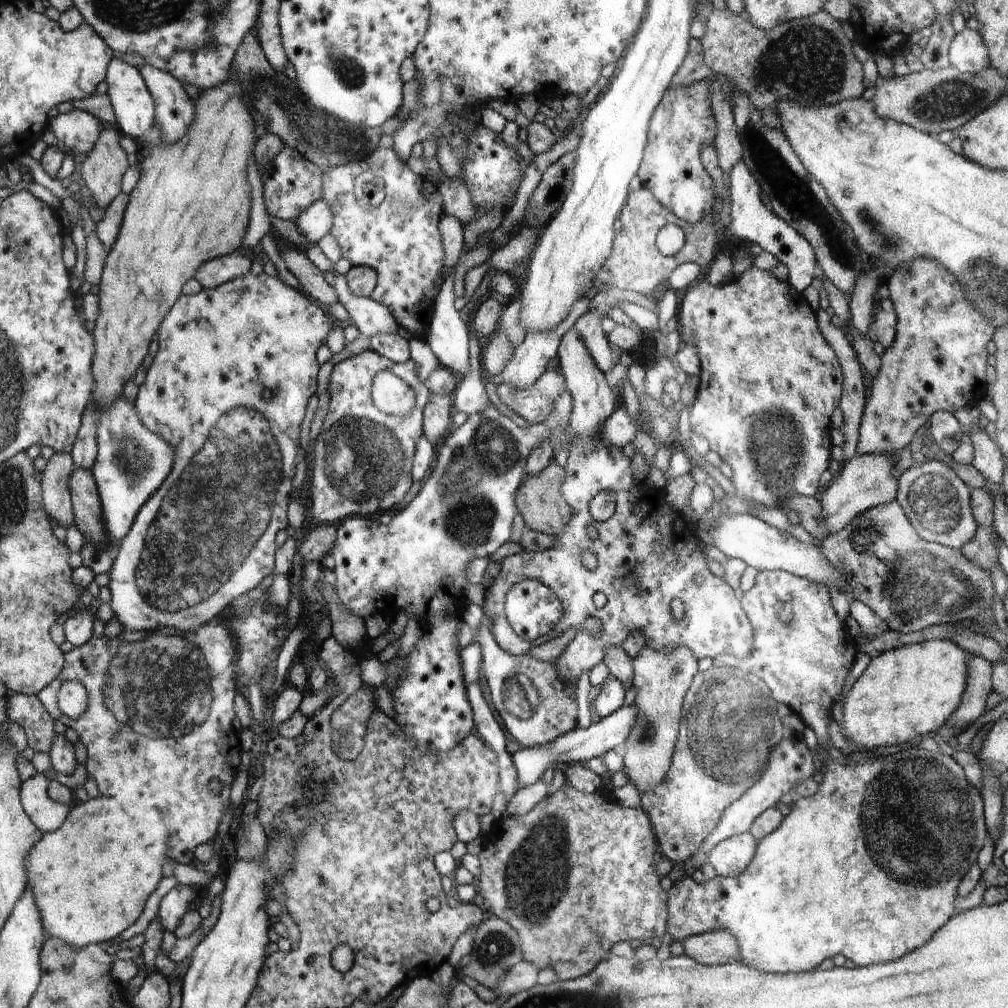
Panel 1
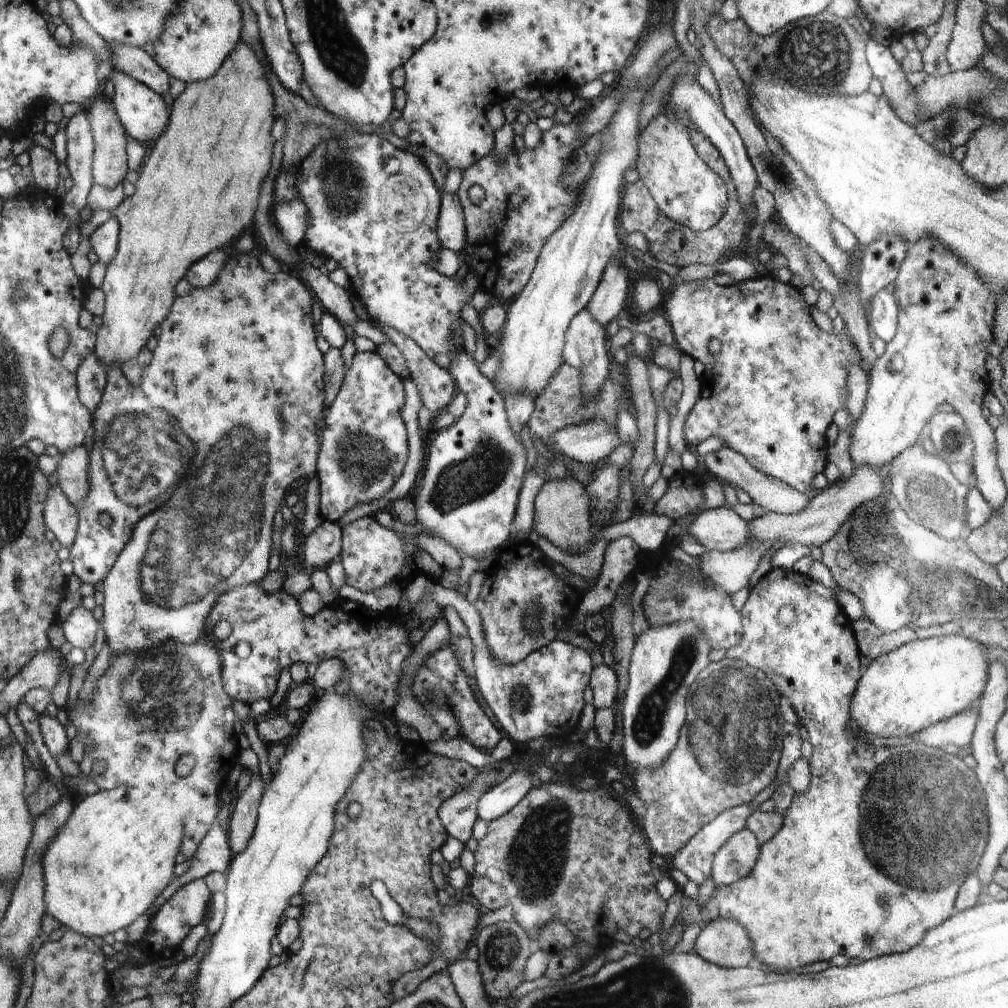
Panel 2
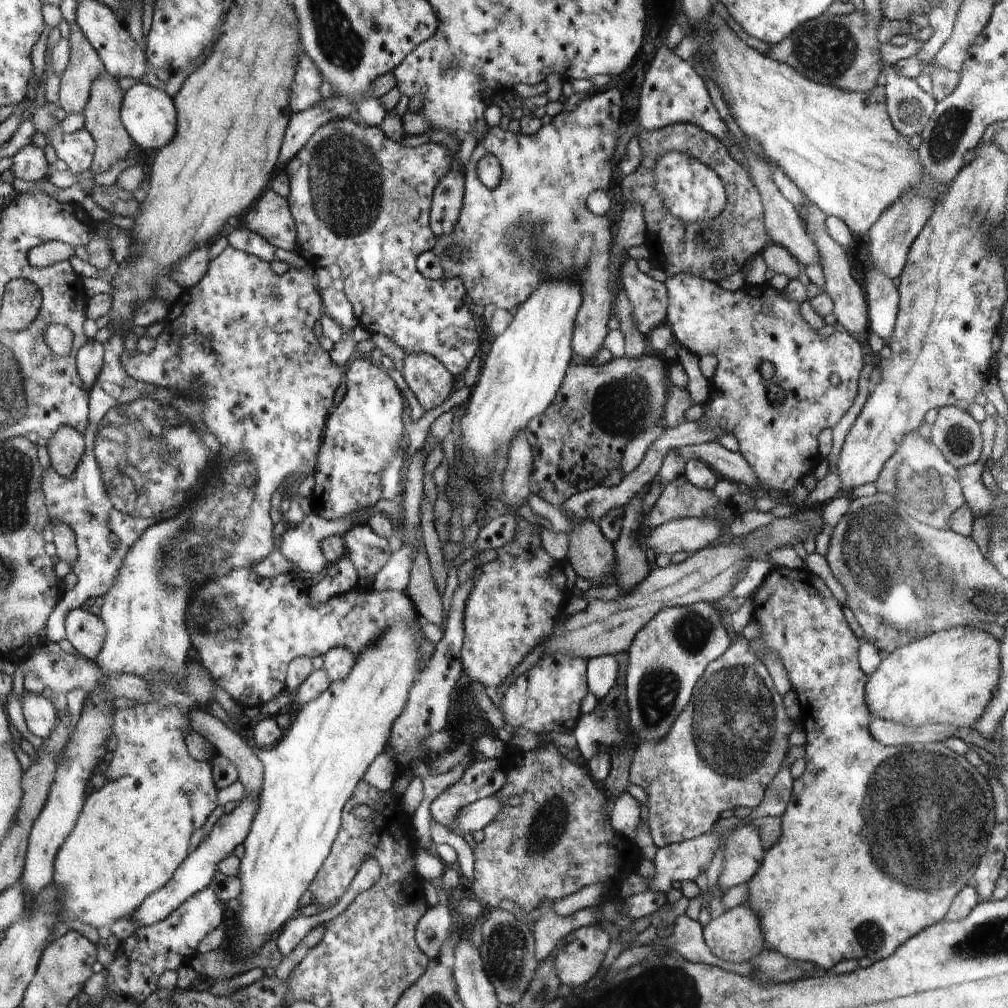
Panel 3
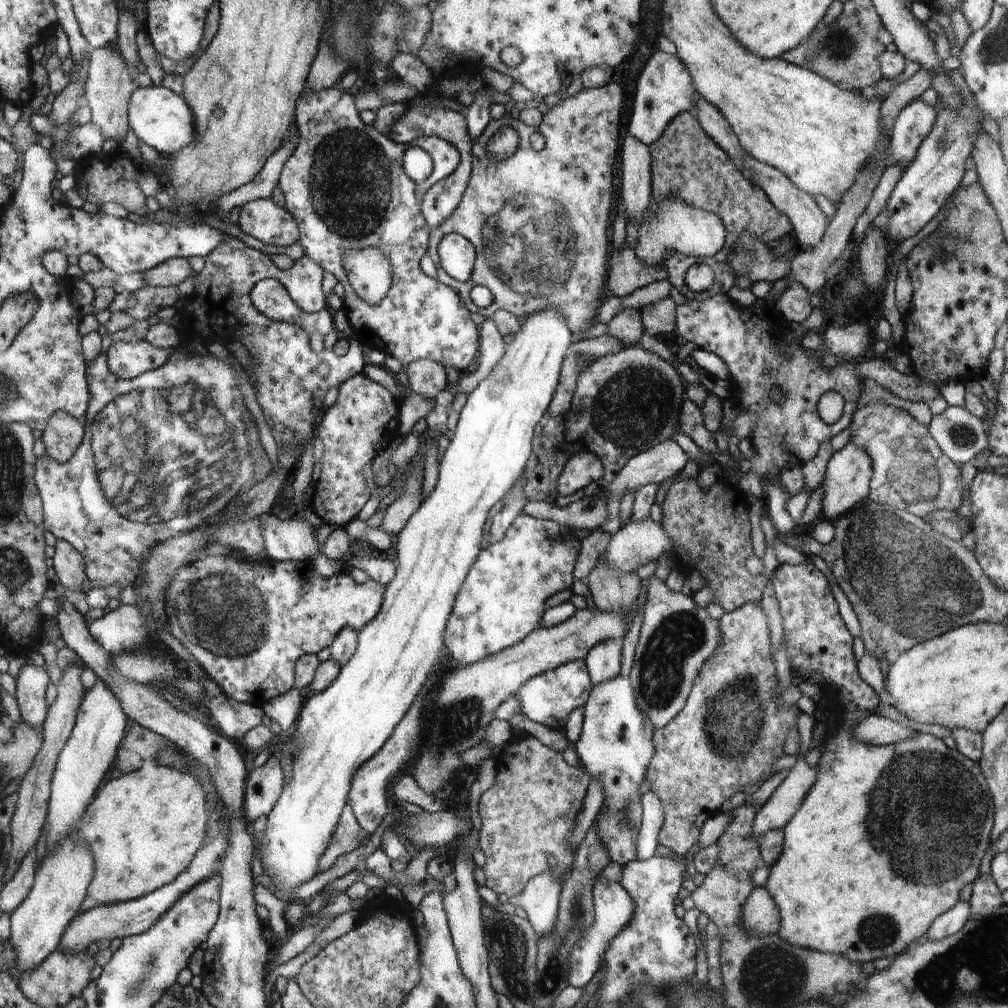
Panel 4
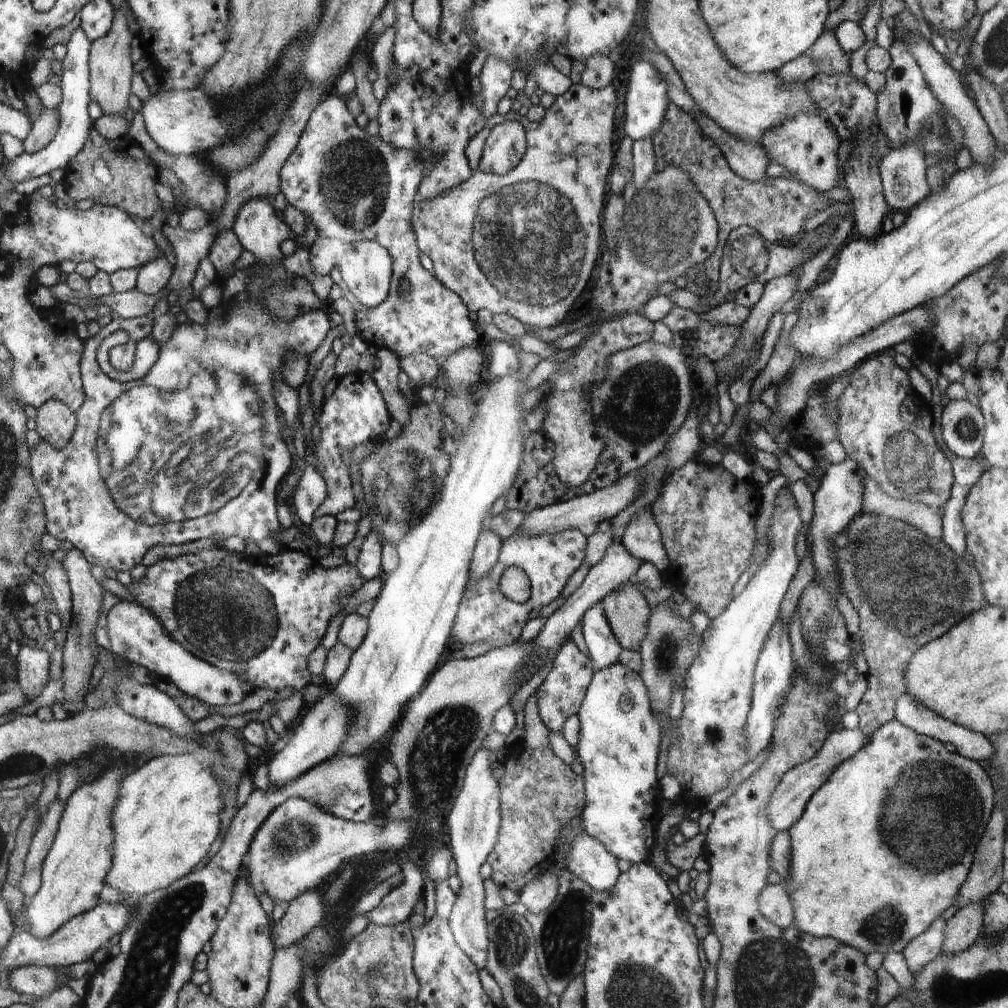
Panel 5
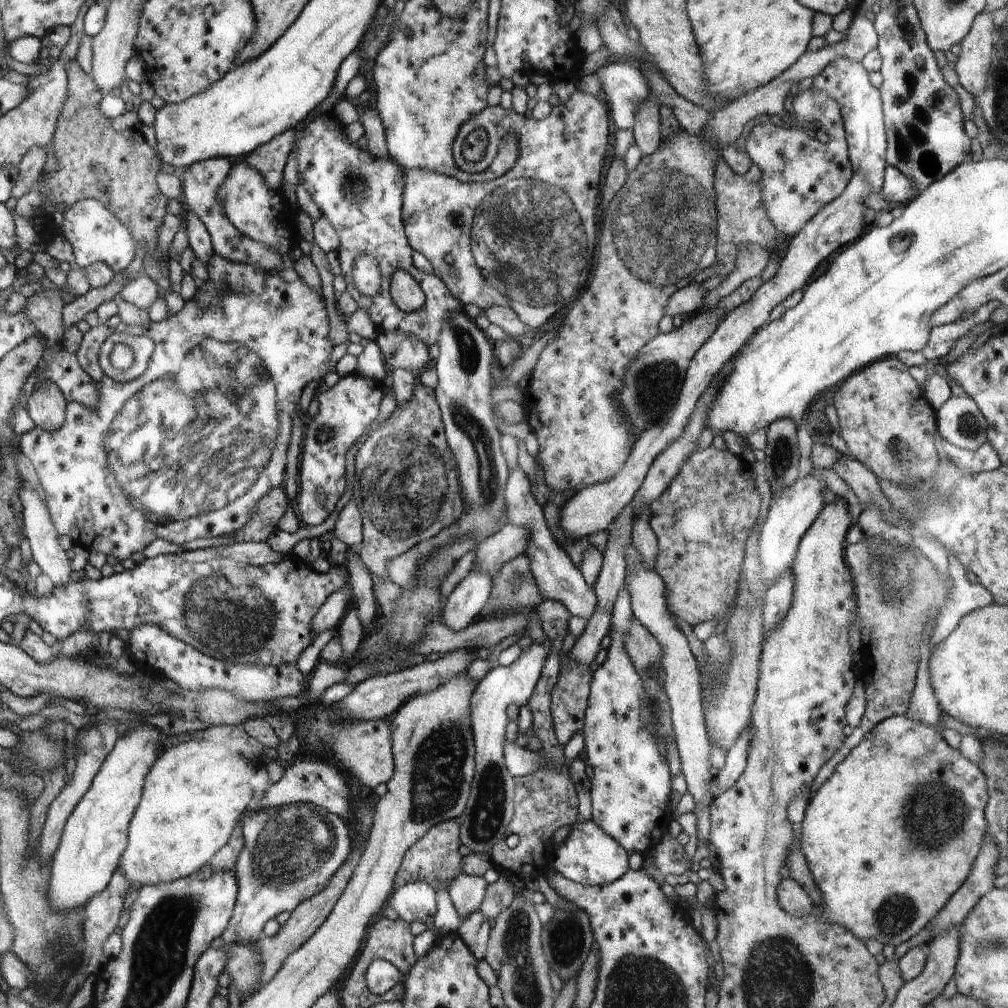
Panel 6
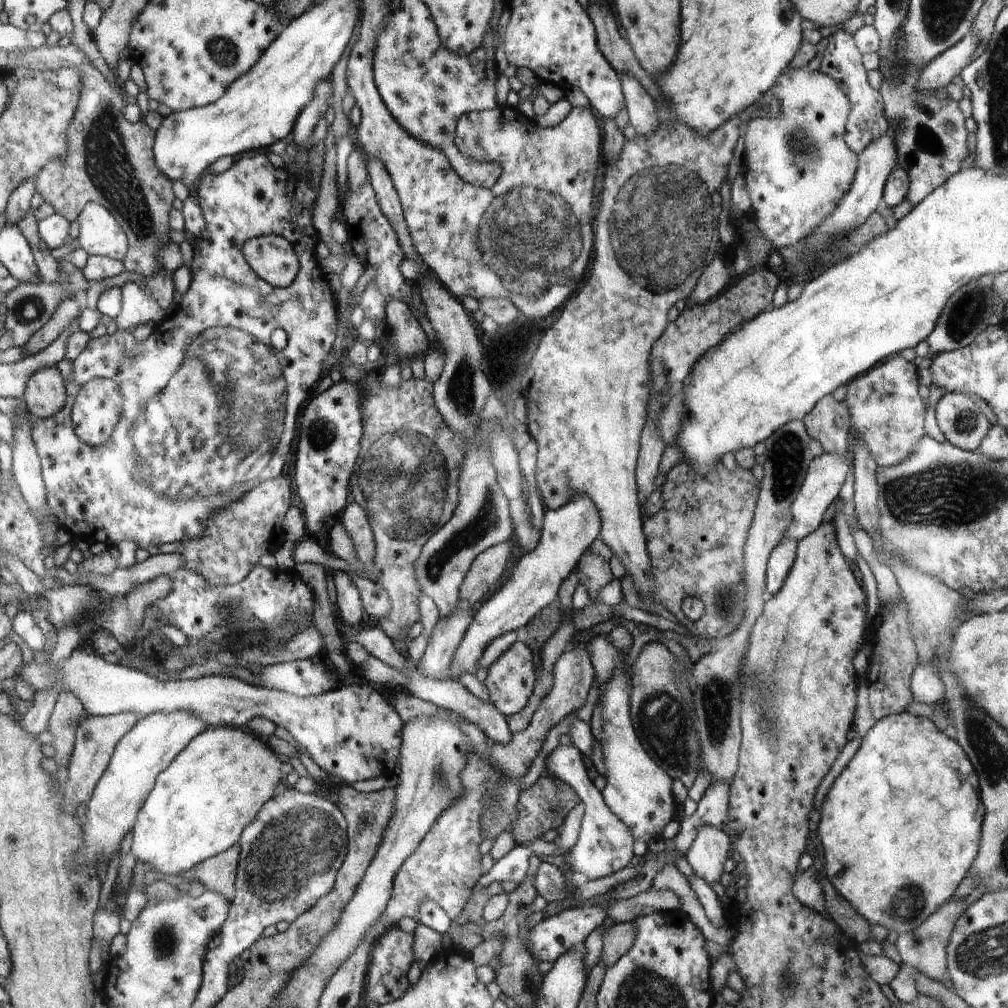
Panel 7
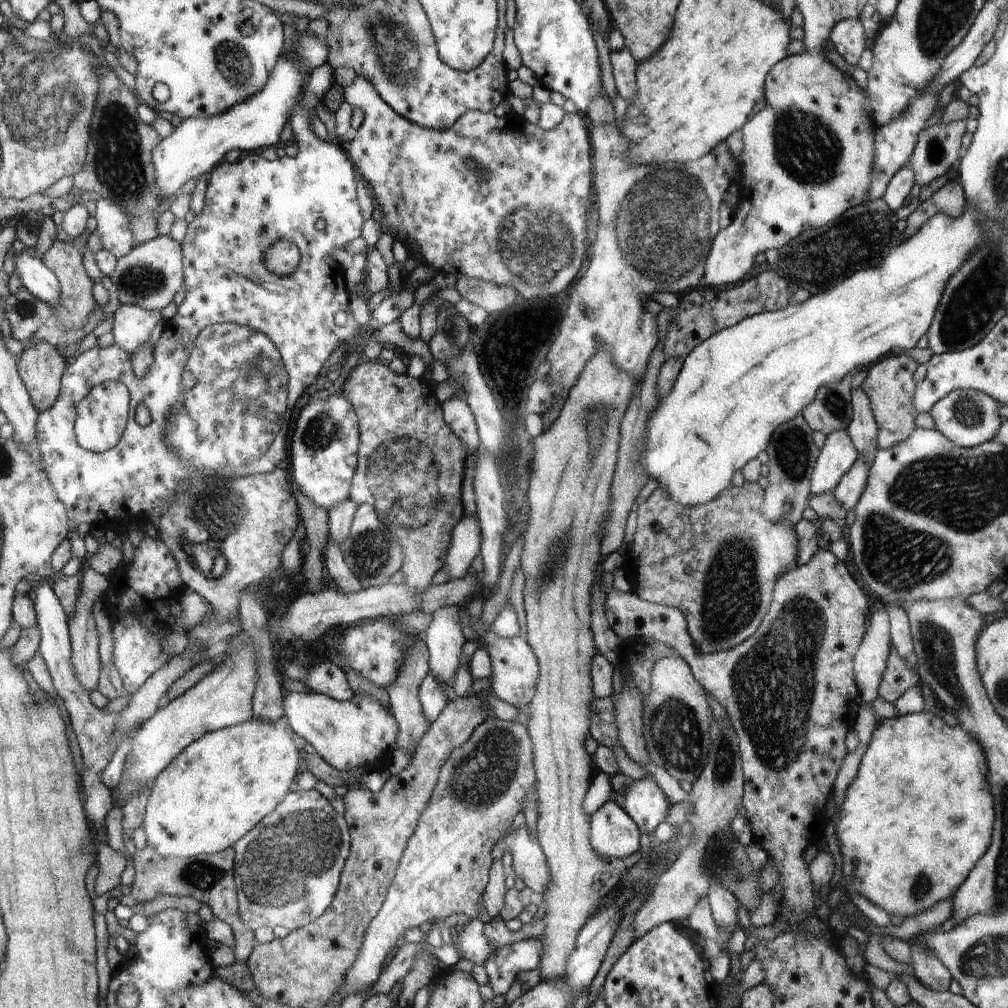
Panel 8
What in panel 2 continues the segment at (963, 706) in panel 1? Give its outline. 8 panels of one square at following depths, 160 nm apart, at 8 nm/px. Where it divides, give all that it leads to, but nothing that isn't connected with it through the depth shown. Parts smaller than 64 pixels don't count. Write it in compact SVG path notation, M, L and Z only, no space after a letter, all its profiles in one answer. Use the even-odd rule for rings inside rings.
M978 706L956 713L950 718L921 730L915 735L915 740L929 747L939 748L945 744L952 744L952 746L966 749L968 744L971 744L977 712Z

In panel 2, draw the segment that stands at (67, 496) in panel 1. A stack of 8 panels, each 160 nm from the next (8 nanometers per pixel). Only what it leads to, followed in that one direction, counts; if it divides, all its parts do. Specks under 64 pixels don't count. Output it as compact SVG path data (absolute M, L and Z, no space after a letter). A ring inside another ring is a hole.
M57 470L52 475L51 492L47 496L45 515L48 528L60 540L61 546L70 548L78 534L79 513L78 508L67 499L63 489L57 482Z

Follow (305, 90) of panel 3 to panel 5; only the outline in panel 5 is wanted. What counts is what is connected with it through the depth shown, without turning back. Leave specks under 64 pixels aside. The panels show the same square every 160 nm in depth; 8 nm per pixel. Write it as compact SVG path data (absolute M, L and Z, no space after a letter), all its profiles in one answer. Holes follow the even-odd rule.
M332 93L321 97L306 123L294 152L282 165L281 192L290 205L310 216L318 235L334 237L345 243L376 241L391 256L393 273L390 291L386 300L376 308L369 308L355 298L340 276L338 266L329 272L333 282L340 286L344 297L354 307L356 334L362 337L369 347L389 348L399 358L414 353L424 353L435 359L438 356L448 358L453 352L459 351L459 348L472 346L478 342L476 340L478 332L468 318L468 310L464 306L463 299L442 282L438 282L430 271L426 272L420 266L418 241L415 237L415 229L411 225L412 207L418 199L420 181L428 169L431 169L435 157L429 150L409 151L386 144L378 136L370 136L364 129L359 128L355 120L351 109L340 97ZM404 283L411 286L411 291L407 297L402 298L401 290Z

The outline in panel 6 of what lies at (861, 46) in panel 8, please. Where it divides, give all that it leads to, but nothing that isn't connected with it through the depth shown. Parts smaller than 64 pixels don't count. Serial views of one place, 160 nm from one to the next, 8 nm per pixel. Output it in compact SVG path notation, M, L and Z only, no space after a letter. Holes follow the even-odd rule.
M836 57L815 76L811 87L826 93L839 104L853 170L860 171L867 178L871 193L880 192L883 174L888 165L886 155L889 131L884 128L880 91L870 84L869 73L861 62L848 57Z

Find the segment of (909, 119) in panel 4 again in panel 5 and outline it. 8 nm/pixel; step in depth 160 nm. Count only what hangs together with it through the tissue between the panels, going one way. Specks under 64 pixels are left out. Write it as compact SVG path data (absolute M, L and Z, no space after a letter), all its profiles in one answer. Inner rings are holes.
M921 129L921 134L915 142L901 149L891 149L879 160L879 175L883 186L883 195L889 204L891 211L903 211L907 213L914 208L921 200L929 195L929 184L926 178L927 164L925 163L925 152L923 151L921 140L929 133L929 129Z

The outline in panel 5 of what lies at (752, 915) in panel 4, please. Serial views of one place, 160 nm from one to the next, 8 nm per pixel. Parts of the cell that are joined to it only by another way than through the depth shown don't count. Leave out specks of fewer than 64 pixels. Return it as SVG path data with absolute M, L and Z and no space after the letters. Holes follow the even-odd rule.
M775 883L764 888L759 904L766 920L776 923L780 928L795 926L793 902L785 883Z

